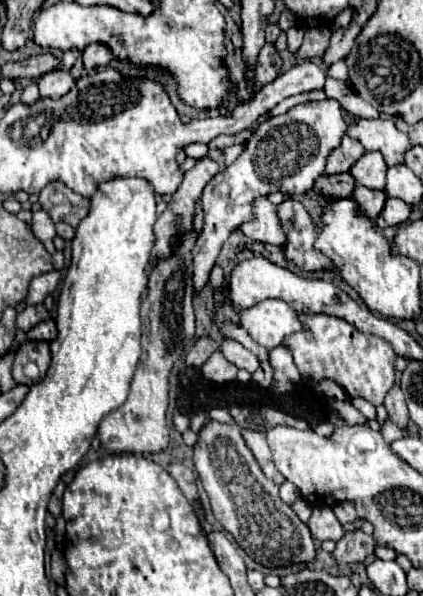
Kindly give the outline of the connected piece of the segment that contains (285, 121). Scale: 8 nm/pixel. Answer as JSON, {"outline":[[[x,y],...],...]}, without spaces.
{"outline":[[[335,99],[295,105],[285,115],[271,117],[257,127],[255,135],[247,143],[247,149],[237,157],[237,161],[217,173],[203,189],[201,207],[205,213],[205,229],[193,247],[195,295],[207,285],[221,245],[227,241],[231,231],[253,219],[253,201],[269,195],[271,191],[281,191],[285,195],[311,191],[315,179],[323,175],[327,155],[341,143],[345,131],[347,125],[343,119],[343,107]]]}

